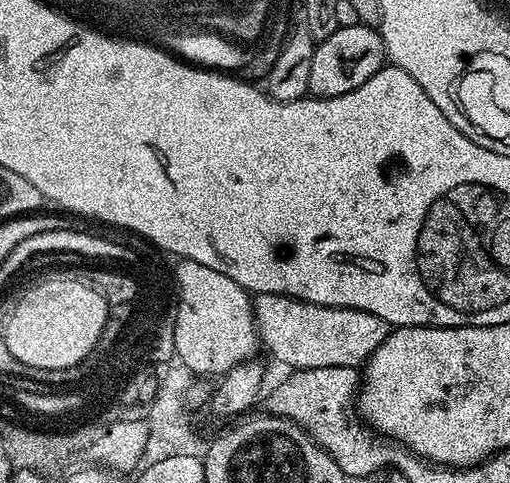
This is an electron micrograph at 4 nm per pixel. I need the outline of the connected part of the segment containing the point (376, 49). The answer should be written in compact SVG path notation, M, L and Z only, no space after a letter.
M338 26L315 45L309 93L319 98L335 98L358 90L387 61L382 35L373 26Z

